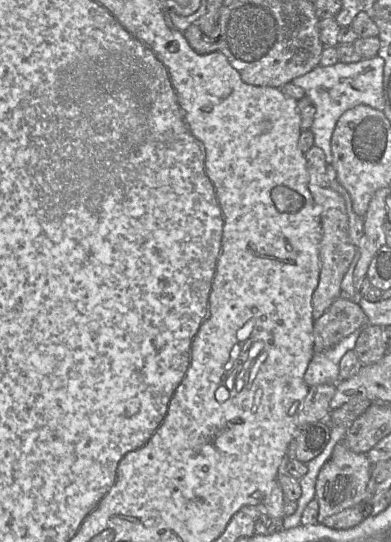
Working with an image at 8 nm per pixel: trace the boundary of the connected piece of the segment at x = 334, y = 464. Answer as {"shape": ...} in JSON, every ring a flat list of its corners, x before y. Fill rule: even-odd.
{"shape":[[344,441,336,444,329,460,319,471,316,480,315,499,319,504,319,524,322,524,325,518,347,508,356,507,362,502,372,466,366,454,351,451]]}

